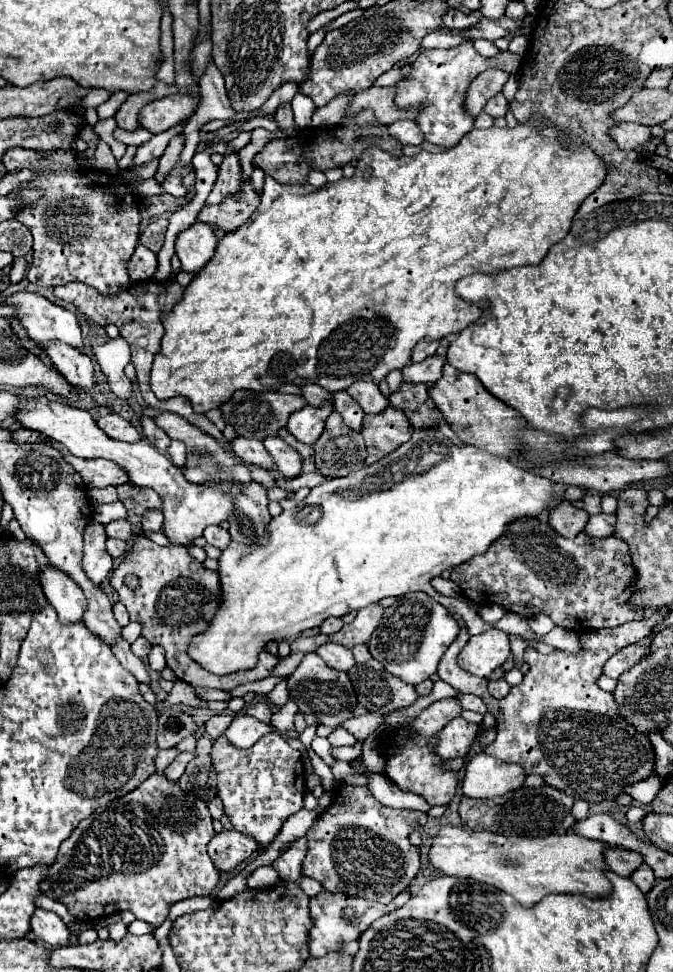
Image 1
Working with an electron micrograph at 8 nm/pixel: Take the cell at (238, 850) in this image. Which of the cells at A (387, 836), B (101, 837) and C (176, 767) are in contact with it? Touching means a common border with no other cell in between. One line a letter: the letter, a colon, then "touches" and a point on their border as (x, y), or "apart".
A: apart
B: touches (209, 854)
C: apart

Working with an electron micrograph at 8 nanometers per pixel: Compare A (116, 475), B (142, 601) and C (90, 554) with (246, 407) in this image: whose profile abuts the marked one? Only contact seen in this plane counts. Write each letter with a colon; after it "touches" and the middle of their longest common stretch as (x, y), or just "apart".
A: apart
B: apart
C: apart

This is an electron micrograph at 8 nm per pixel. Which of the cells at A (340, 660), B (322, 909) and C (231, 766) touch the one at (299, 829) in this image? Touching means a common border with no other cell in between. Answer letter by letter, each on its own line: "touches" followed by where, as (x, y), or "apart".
A: apart
B: apart
C: touches (283, 823)

